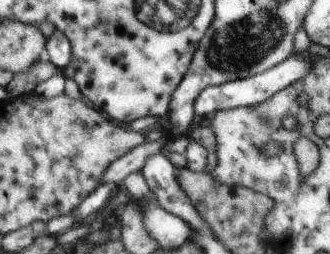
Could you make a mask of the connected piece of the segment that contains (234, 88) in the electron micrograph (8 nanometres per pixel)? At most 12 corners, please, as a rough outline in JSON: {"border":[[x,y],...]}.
{"border":[[291,54],[247,78],[203,89],[196,120],[270,99],[302,79],[314,60]]}

